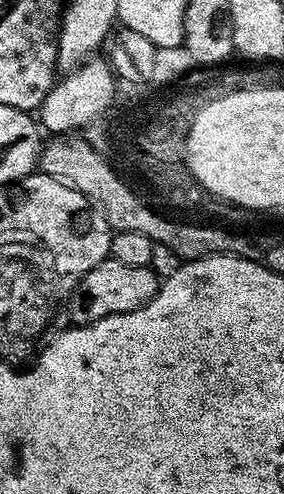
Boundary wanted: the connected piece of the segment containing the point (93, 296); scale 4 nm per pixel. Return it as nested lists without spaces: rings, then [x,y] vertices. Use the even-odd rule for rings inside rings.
[[[112,258],[99,262],[95,270],[91,270],[77,284],[73,296],[69,300],[69,318],[74,325],[94,324],[108,316],[127,314],[131,310],[139,310],[155,298],[159,287],[159,278],[152,267],[127,266]]]

